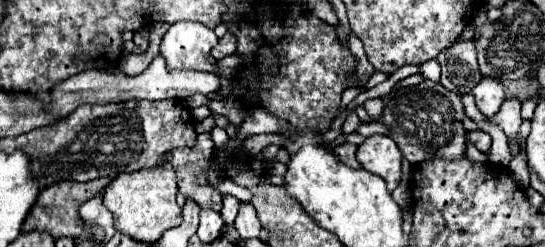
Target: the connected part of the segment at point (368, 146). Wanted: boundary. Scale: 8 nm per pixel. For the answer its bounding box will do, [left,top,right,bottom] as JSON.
[356,134,402,192]

